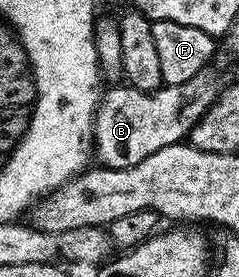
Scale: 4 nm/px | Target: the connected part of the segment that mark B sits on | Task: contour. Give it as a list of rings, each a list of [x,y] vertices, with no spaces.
[[[205,69],[193,80],[189,80],[180,86],[162,85],[155,91],[138,91],[128,84],[115,86],[111,91],[104,93],[99,99],[99,108],[95,112],[95,140],[93,154],[100,158],[103,166],[114,170],[121,168],[133,168],[133,164],[141,164],[145,156],[153,156],[161,148],[171,146],[174,142],[184,141],[191,133],[191,127],[201,116],[215,103],[215,97],[221,89],[221,81],[212,69]]]

